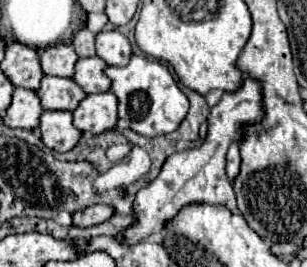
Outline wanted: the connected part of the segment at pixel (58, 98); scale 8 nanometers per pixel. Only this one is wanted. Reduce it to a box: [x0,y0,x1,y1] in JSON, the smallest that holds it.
[37,76,87,112]

